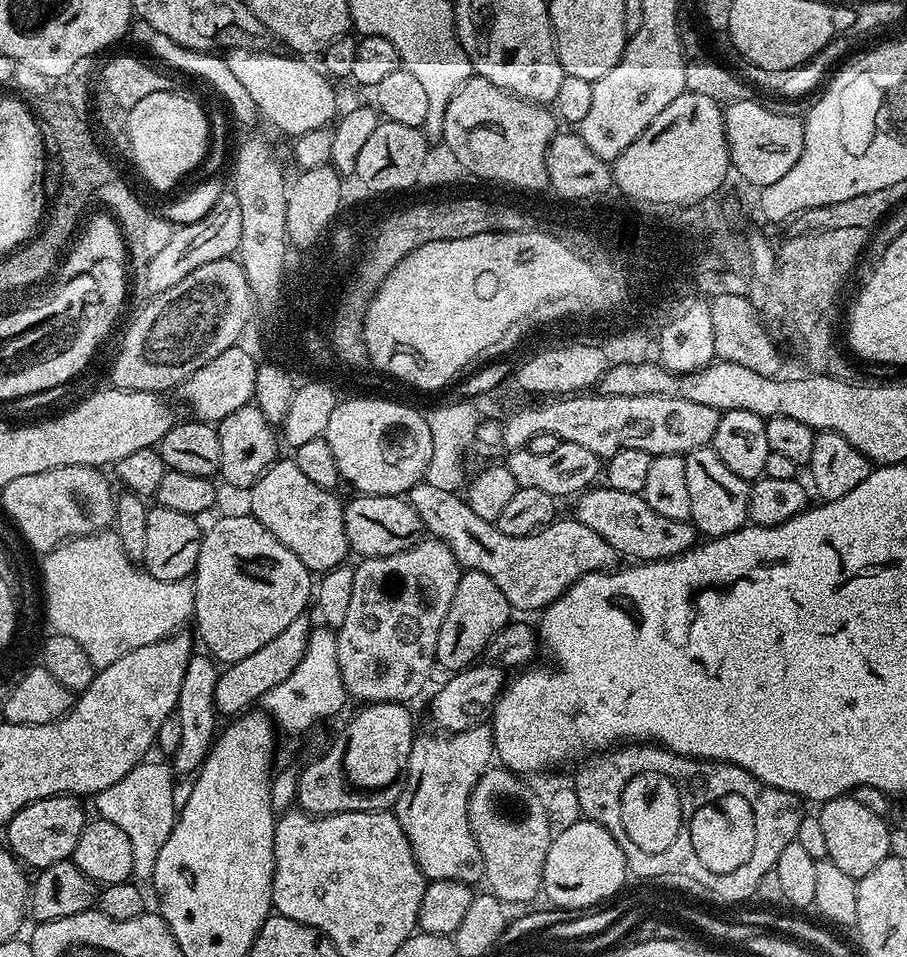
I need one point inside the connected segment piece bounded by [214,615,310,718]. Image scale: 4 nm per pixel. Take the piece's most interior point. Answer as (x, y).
(241, 683)

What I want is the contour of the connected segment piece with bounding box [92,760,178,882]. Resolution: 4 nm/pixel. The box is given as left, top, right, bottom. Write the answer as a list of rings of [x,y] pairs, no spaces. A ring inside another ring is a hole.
[[[141,761],[118,782],[97,792],[92,802],[101,819],[113,822],[130,838],[134,861],[133,877],[142,882],[151,879],[158,853],[172,833],[178,815],[177,805],[174,806],[175,777],[171,767],[167,763],[150,761]]]

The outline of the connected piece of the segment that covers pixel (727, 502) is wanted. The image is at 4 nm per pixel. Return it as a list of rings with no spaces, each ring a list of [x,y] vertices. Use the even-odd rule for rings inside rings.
[[[710,446],[685,452],[683,458],[686,462],[686,487],[690,490],[691,523],[696,525],[697,533],[715,538],[745,527],[749,523],[749,481],[738,478],[734,470],[729,470]]]

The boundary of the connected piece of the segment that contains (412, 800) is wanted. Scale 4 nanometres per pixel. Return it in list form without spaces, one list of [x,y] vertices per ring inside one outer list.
[[[483,723],[451,735],[432,735],[436,736],[417,735],[412,741],[394,815],[425,878],[475,885],[476,879],[479,881],[483,877],[484,863],[470,830],[468,803],[478,778],[488,771],[494,760],[492,729]]]

